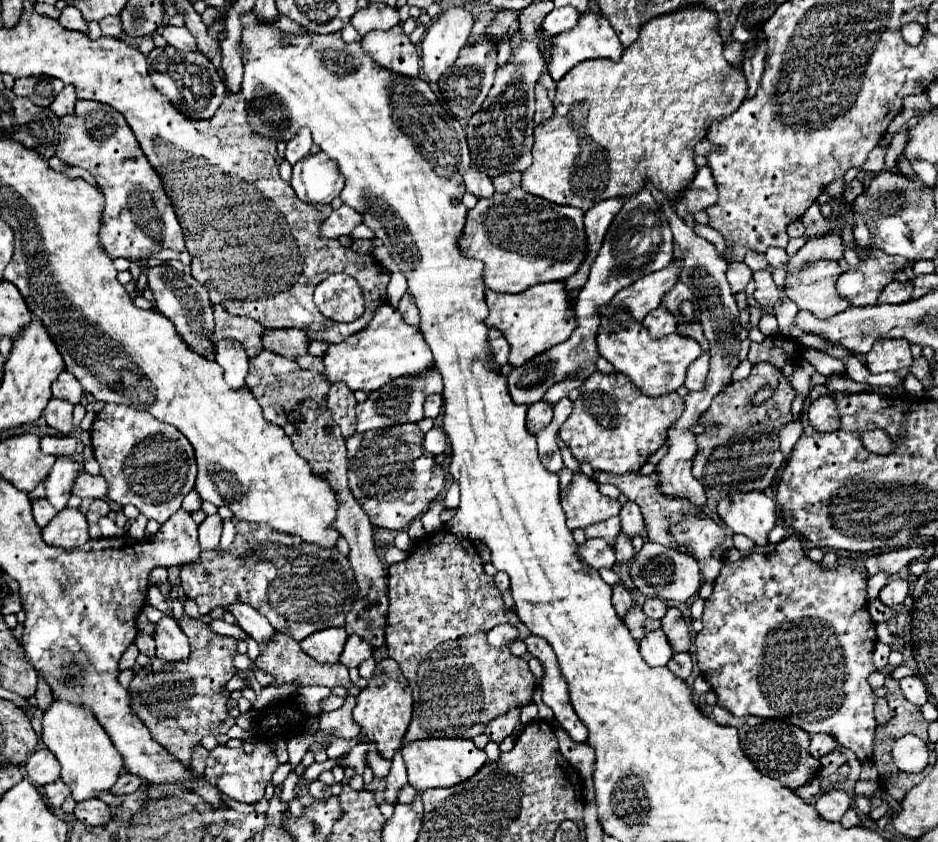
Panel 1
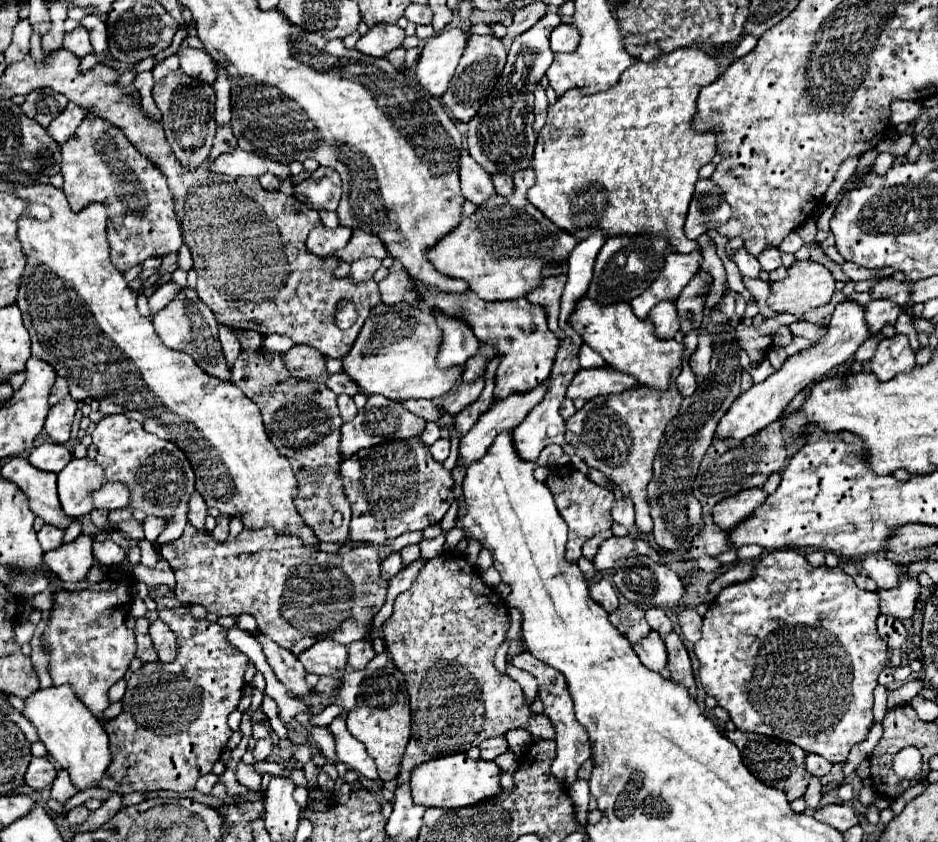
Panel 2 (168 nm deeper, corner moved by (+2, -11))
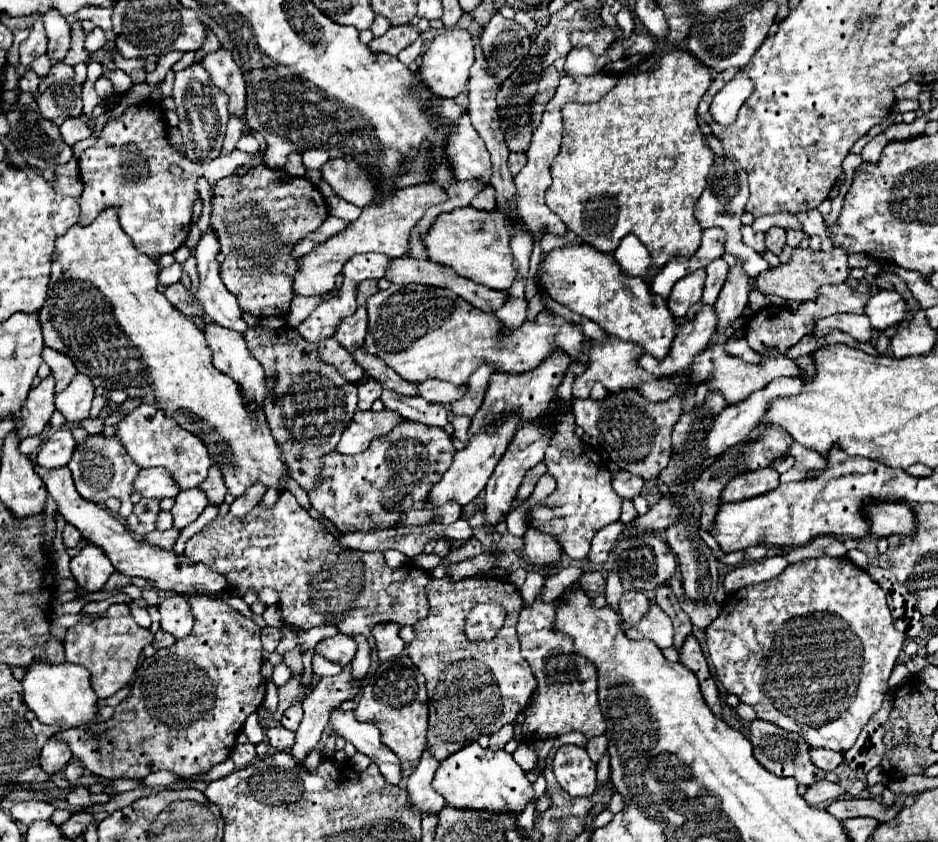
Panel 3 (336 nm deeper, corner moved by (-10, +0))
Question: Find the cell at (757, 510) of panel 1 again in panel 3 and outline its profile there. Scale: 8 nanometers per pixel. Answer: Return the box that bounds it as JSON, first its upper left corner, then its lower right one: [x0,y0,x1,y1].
[722,468,780,502]

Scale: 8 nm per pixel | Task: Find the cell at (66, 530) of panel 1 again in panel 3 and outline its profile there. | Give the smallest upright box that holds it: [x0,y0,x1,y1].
[70,544,114,592]

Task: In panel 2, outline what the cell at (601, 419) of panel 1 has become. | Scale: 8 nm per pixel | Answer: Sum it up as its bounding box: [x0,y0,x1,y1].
[566,383,682,539]

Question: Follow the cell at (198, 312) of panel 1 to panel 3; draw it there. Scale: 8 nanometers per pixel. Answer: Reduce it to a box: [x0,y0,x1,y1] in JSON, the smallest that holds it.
[202,322,266,410]

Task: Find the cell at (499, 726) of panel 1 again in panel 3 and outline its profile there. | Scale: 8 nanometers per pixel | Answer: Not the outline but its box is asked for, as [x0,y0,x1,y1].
[490,724,514,750]

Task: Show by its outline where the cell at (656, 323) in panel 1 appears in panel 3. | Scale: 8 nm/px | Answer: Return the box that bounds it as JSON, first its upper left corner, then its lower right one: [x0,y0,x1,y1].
[668,270,706,318]

